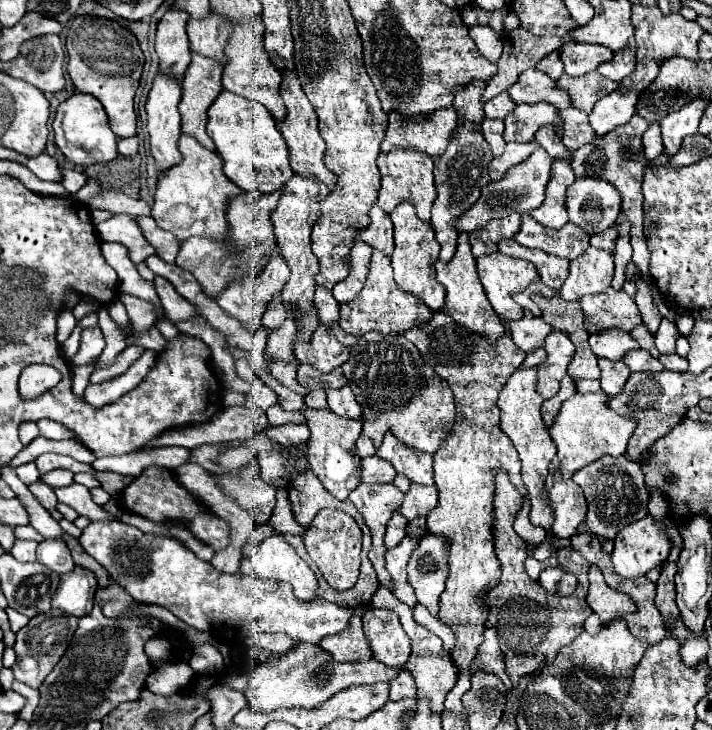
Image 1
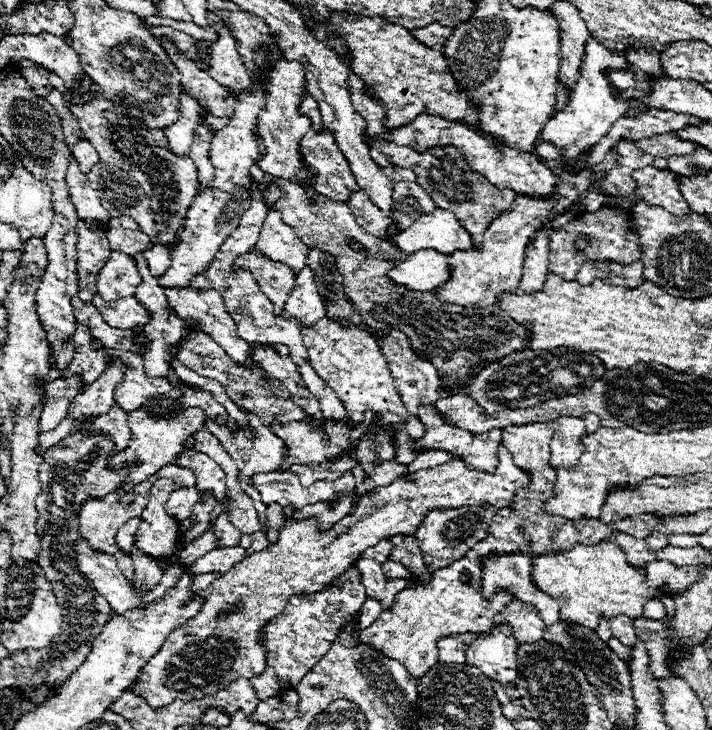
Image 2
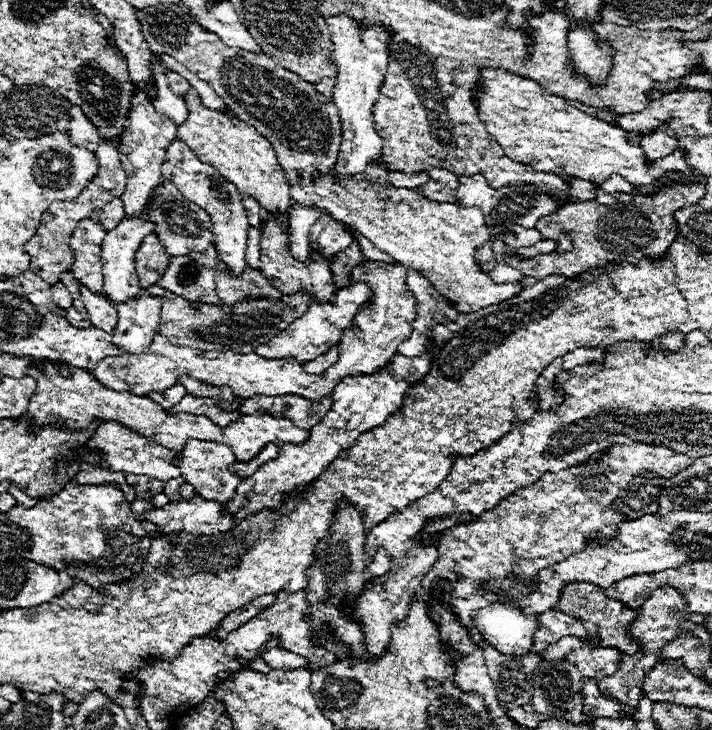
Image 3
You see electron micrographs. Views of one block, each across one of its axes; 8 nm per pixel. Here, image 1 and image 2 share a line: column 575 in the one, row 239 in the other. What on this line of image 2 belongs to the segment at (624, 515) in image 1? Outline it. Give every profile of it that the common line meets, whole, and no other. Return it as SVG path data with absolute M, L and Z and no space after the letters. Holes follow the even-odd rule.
M374 140L370 154L374 158L374 162L382 168L388 166L400 166L400 168L410 168L416 172L416 182L428 190L430 198L436 202L438 208L450 208L454 210L454 214L458 216L458 220L464 224L464 228L472 234L474 244L480 246L482 244L482 234L486 232L488 224L502 212L512 208L514 204L514 192L512 190L500 190L494 184L490 184L482 174L474 172L464 154L460 150L456 150L454 146L436 146L436 148L428 148L424 152L418 152L410 146L400 146L396 142L386 142L386 140Z

